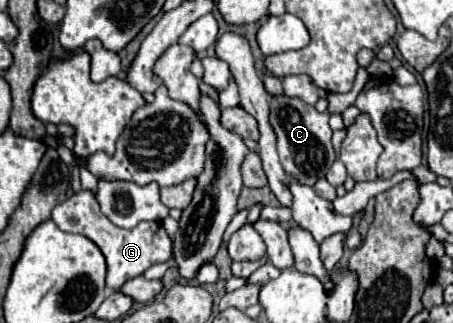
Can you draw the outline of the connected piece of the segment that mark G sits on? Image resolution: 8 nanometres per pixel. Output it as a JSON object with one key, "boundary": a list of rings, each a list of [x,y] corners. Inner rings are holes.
{"boundary":[[[79,190],[65,202],[57,204],[53,208],[51,220],[61,230],[83,234],[101,248],[101,252],[105,254],[105,260],[107,260],[107,288],[109,290],[119,290],[119,286],[123,286],[123,282],[127,282],[135,276],[141,276],[149,266],[171,258],[171,238],[165,232],[161,222],[139,222],[139,226],[135,226],[131,230],[119,228],[99,210],[99,204],[97,204],[93,192],[89,192],[89,190]]]}

